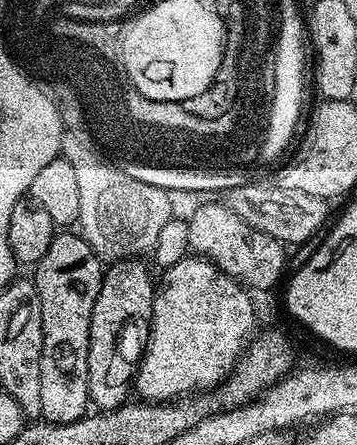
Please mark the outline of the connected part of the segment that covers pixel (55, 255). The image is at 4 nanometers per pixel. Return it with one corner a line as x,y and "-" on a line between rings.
61,231
54,236
51,247
47,247
47,255
39,259
34,273
37,274
32,274
31,280
39,291
39,311
43,319
43,355
39,363
39,384
43,402
41,417
50,425
75,423
91,409
87,387
87,347
91,335
91,311
99,295
103,262
80,232

